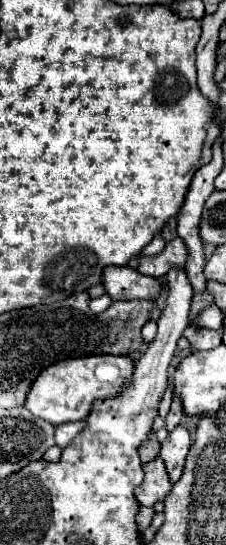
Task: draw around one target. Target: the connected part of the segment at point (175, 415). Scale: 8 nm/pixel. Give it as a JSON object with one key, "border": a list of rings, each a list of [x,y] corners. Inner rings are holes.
{"border":[[[173,400],[173,404],[171,404],[171,410],[169,410],[167,418],[165,418],[165,428],[167,428],[167,432],[171,432],[171,430],[175,428],[175,426],[179,426],[181,418],[183,418],[183,410],[181,410],[181,402]]]}

